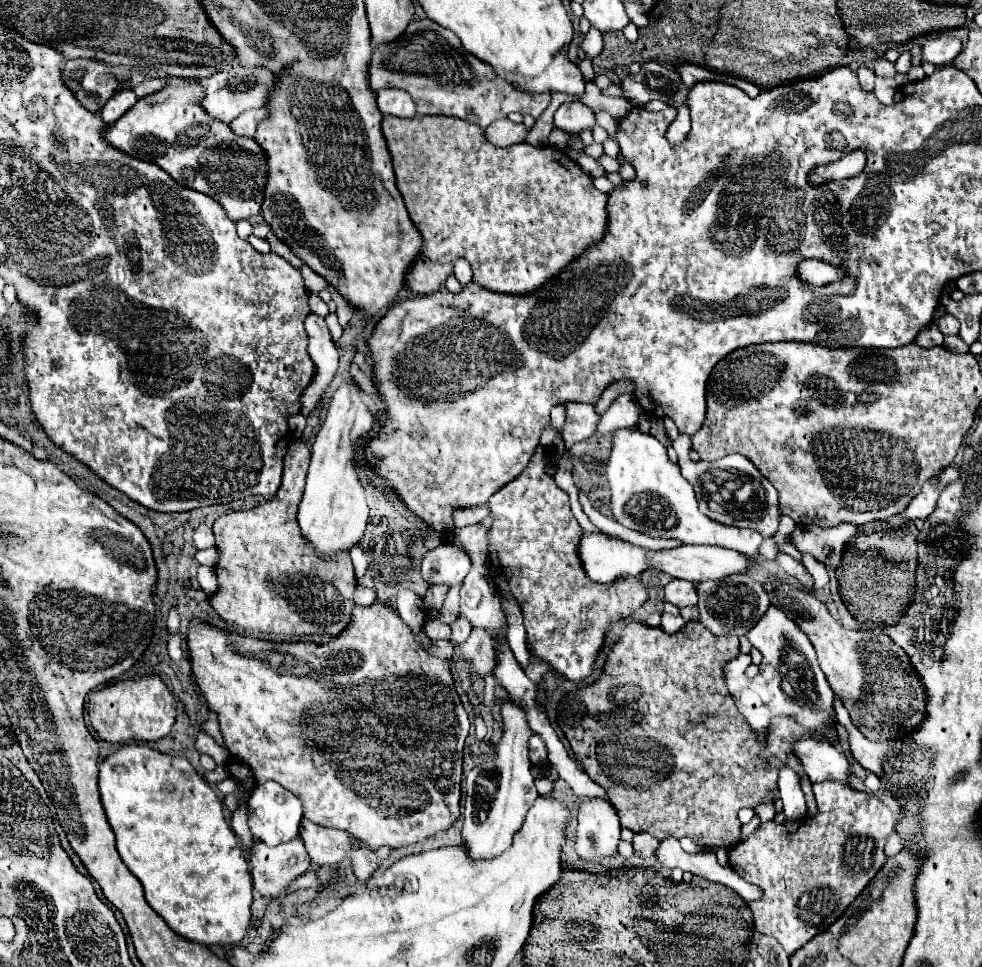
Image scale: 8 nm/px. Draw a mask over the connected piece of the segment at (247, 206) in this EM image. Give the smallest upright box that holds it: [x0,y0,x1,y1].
[105,80,269,222]

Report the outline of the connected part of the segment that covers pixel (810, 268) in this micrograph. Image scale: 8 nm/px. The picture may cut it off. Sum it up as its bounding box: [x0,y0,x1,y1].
[797,260,843,286]

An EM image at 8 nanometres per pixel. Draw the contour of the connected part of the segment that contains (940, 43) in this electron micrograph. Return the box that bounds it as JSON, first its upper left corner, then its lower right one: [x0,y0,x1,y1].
[921,36,961,66]

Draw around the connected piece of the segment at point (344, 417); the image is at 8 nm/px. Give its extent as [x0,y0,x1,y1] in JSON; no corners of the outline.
[297,382,373,558]

